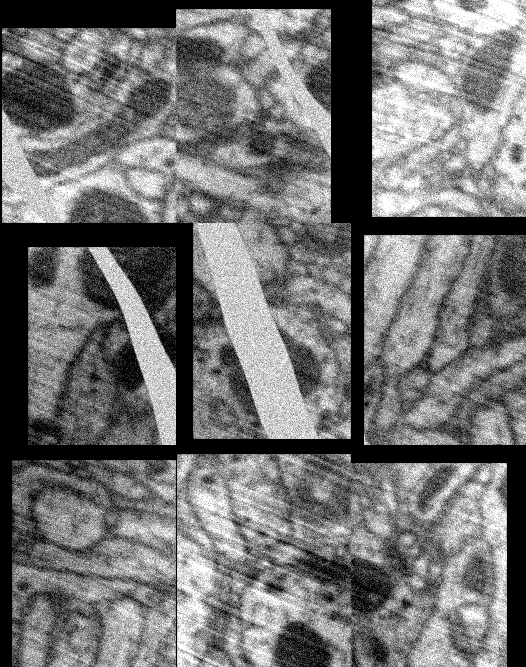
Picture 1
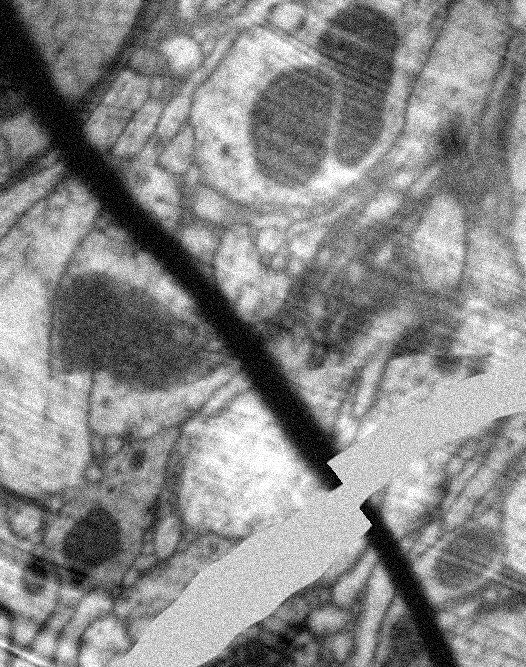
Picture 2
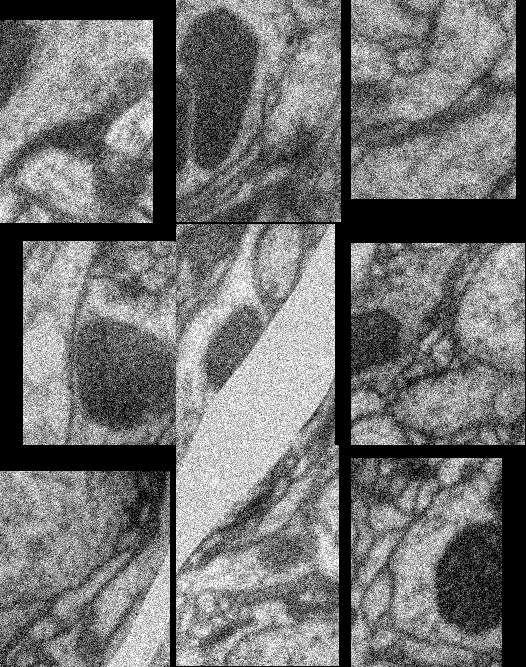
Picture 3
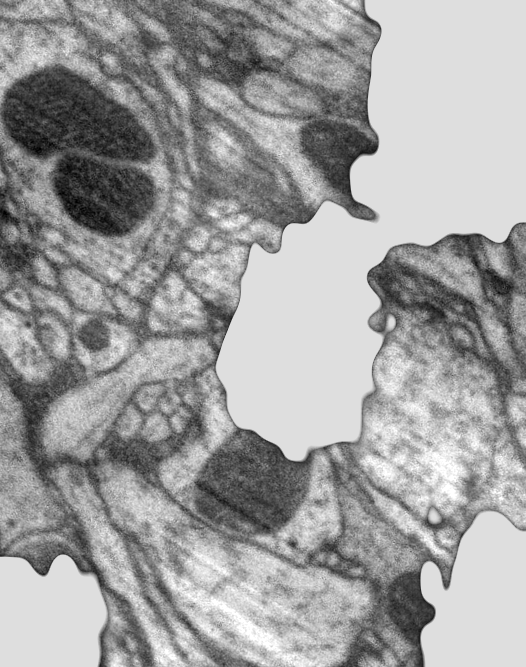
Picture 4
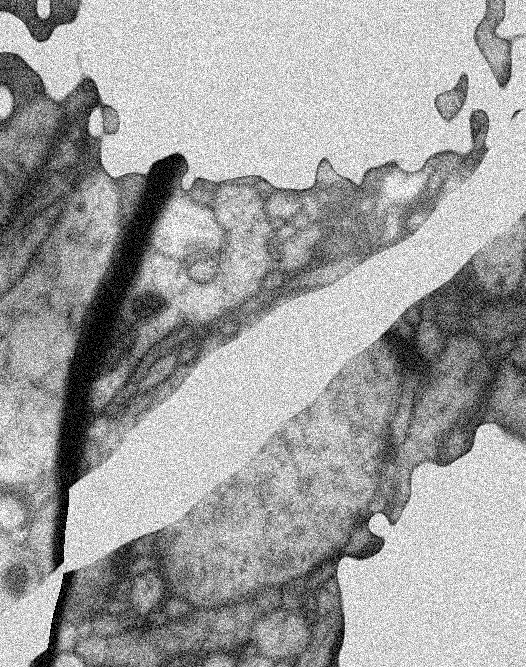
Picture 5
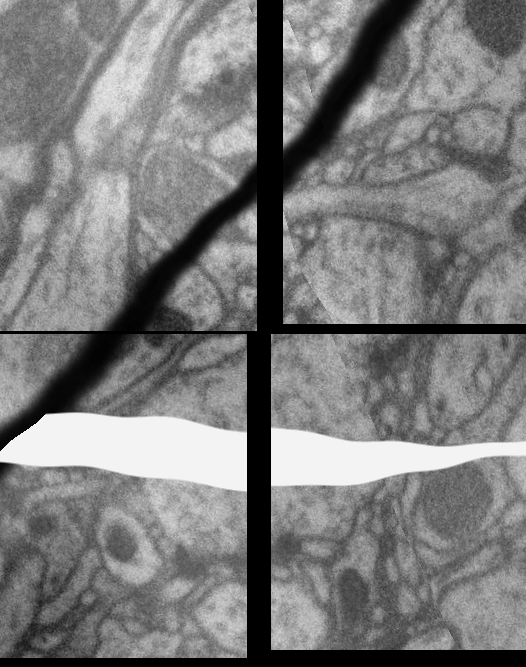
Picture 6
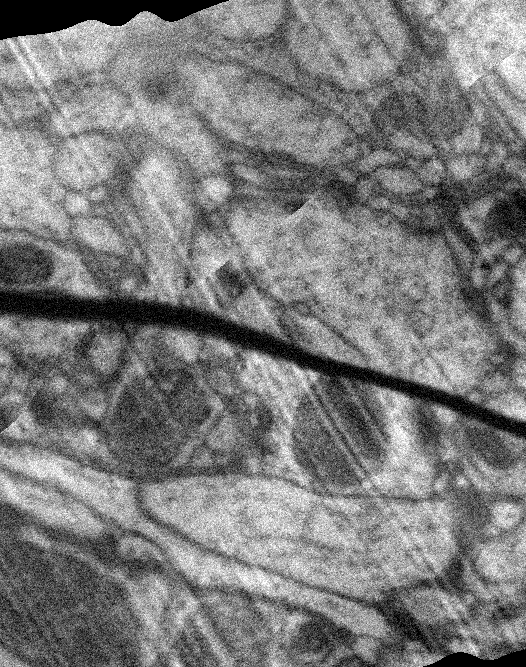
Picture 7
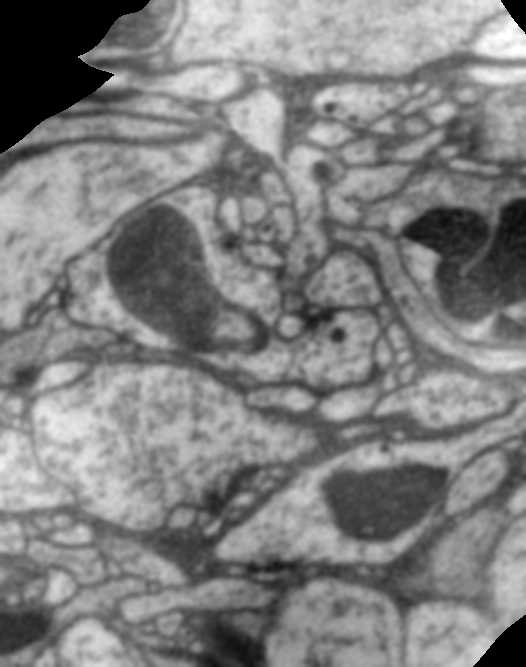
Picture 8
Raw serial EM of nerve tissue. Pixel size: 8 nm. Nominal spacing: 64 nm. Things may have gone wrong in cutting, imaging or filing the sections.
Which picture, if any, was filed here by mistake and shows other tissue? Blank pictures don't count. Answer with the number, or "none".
1

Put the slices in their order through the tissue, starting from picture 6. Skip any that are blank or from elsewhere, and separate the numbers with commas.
6, 7, 5, 2, 3, 4, 8

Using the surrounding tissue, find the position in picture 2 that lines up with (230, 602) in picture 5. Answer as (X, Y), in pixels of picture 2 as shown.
(249, 526)

